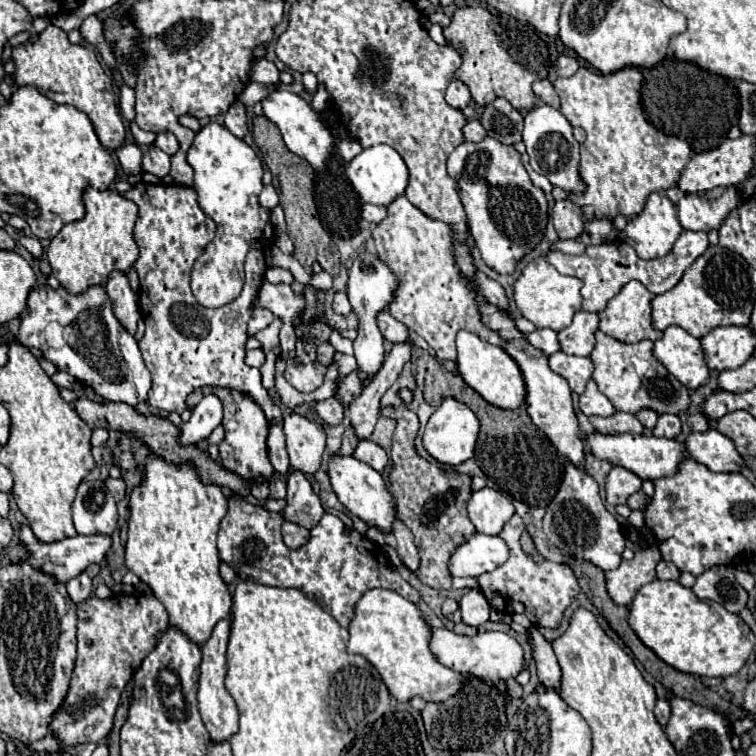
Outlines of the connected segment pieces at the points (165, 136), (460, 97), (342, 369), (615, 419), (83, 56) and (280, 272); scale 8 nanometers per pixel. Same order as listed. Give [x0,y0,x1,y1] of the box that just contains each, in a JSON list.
[[155,133,179,155],[445,79,471,109],[333,352,358,377],[591,411,643,435],[13,25,125,149],[265,267,293,283]]

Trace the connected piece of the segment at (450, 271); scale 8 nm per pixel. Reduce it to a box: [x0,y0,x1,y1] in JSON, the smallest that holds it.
[373,195,501,361]

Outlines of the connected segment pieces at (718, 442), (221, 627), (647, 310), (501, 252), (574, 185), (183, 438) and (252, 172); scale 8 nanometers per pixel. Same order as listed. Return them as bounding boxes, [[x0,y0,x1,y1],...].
[[685,429,743,471],[197,621,239,743],[599,281,663,343],[447,137,547,275],[523,103,585,193],[179,395,223,445],[187,123,273,307]]

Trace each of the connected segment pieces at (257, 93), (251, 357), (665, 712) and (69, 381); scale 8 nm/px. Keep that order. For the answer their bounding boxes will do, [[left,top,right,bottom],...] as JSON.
[[239,83,267,107],[245,349,265,367],[655,699,671,727],[51,371,79,389]]

